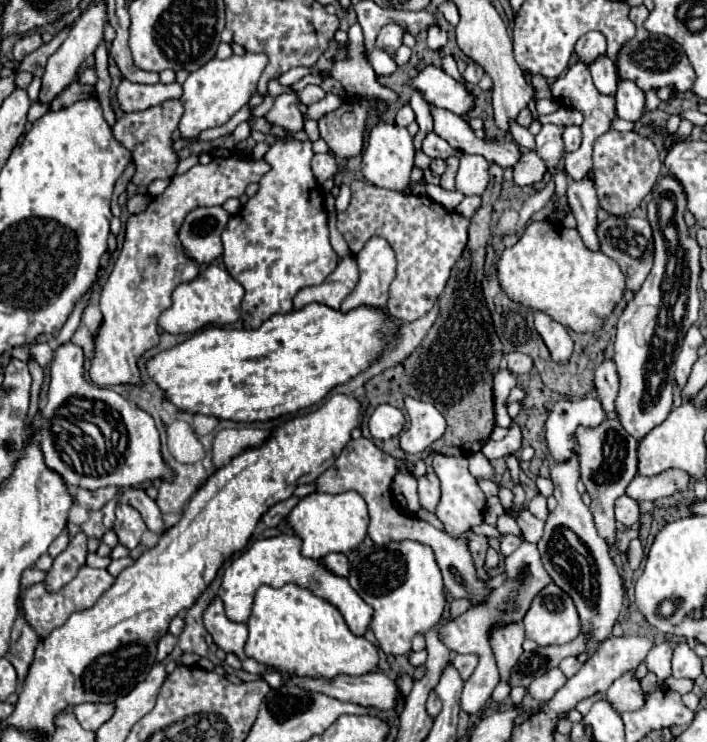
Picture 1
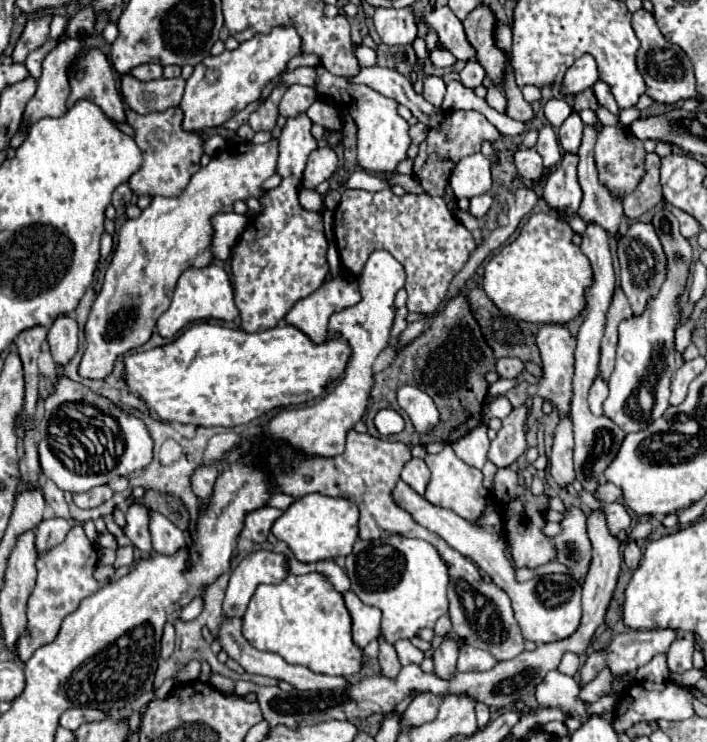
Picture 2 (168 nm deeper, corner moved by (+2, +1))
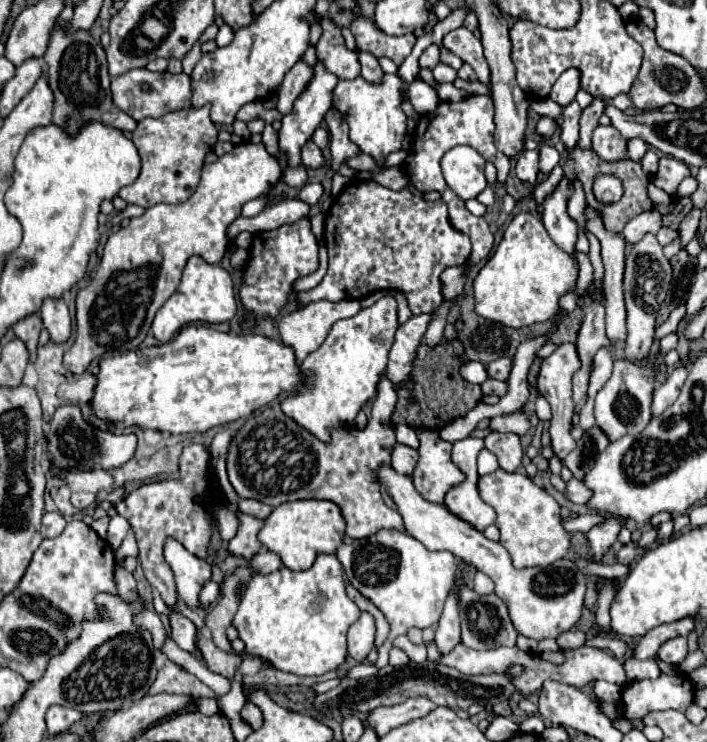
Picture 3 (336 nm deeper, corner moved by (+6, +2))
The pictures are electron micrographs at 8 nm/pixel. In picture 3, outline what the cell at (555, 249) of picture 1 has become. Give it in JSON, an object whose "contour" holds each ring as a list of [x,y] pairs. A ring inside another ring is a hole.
{"contour":[[[520,212],[506,226],[502,242],[496,246],[490,260],[480,268],[478,276],[474,278],[474,310],[486,320],[500,322],[510,328],[522,328],[536,322],[546,322],[558,316],[558,310],[560,310],[558,300],[562,294],[566,294],[576,286],[576,278],[578,278],[576,262],[572,260],[572,256],[568,256],[564,250],[560,250],[552,242],[542,220],[536,214]]]}

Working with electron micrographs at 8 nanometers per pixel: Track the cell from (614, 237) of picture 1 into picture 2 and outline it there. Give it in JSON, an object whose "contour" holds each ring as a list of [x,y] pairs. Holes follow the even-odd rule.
{"contour":[[[634,221],[628,225],[628,231],[618,237],[616,255],[620,263],[620,285],[624,295],[628,297],[634,315],[640,315],[652,295],[658,293],[664,277],[666,277],[666,255],[658,241],[658,235],[652,223]]]}

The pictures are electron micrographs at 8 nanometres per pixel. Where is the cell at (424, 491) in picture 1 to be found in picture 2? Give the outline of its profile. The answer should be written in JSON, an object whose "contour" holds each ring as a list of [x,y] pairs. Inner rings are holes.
{"contour":[[[410,459],[402,469],[402,481],[408,483],[418,495],[424,495],[430,483],[430,471],[422,459]]]}

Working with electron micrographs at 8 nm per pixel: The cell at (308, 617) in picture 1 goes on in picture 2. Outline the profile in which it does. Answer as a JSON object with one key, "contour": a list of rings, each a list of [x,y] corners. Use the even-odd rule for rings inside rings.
{"contour":[[[318,573],[308,575],[288,575],[278,585],[258,585],[256,593],[250,599],[250,605],[242,617],[242,633],[252,643],[252,647],[260,651],[274,651],[286,663],[302,663],[316,673],[358,673],[362,667],[362,649],[356,647],[350,635],[350,613],[344,605],[342,593],[334,591],[334,587]]]}

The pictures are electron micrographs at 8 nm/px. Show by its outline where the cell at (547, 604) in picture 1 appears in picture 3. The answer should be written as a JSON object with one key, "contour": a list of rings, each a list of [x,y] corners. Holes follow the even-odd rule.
{"contour":[[[380,466],[376,478],[380,490],[384,490],[396,504],[396,510],[402,516],[404,528],[410,536],[428,546],[428,550],[452,552],[456,558],[472,564],[476,570],[488,574],[494,580],[496,596],[502,598],[504,604],[508,606],[508,614],[518,634],[534,640],[556,638],[558,634],[570,630],[580,620],[584,610],[586,576],[576,568],[576,564],[570,558],[562,558],[546,568],[516,570],[512,566],[512,560],[508,558],[508,550],[500,542],[488,540],[474,526],[468,526],[468,522],[450,514],[442,504],[432,504],[424,500],[416,492],[410,476],[396,474],[392,466]]]}

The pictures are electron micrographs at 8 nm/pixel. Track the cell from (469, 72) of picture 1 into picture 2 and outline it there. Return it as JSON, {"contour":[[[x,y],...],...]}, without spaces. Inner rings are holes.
{"contour":[[[472,61],[472,63],[466,63],[466,67],[460,71],[460,81],[466,85],[466,87],[478,87],[482,85],[482,79],[486,77],[484,69],[480,67],[480,63]]]}

